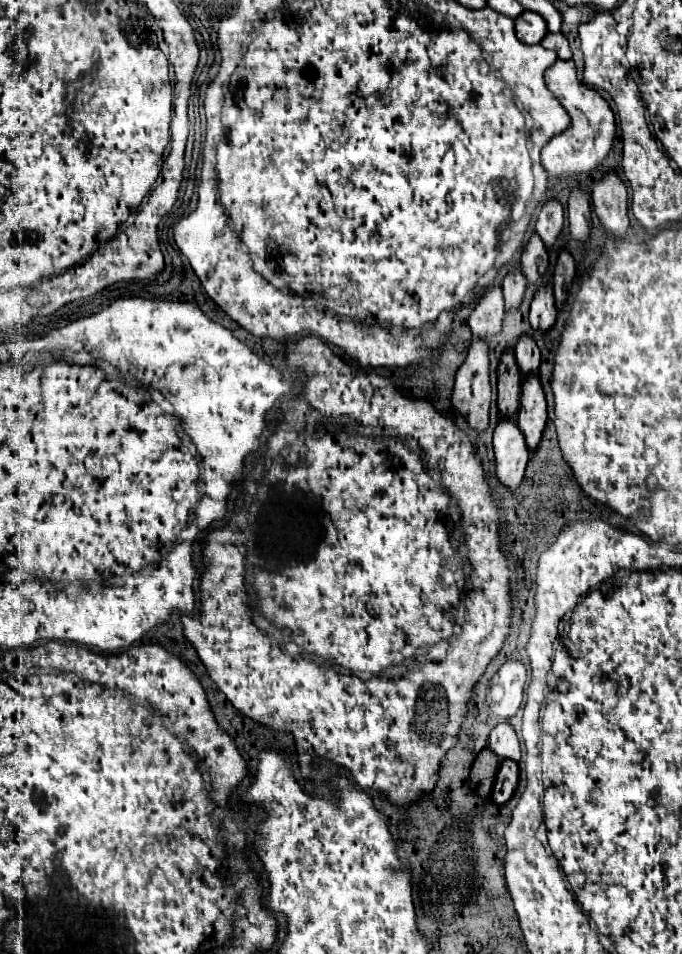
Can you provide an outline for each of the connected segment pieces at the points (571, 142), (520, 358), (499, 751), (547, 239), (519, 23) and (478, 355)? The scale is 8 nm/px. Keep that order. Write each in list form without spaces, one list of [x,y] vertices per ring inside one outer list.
[[[558,59],[546,71],[544,79],[546,79],[548,89],[558,97],[562,107],[568,111],[572,125],[564,133],[552,137],[550,143],[542,149],[542,167],[552,179],[592,177],[614,147],[614,137],[616,137],[614,113],[596,91],[588,89],[586,85],[578,81],[574,61]]]
[[[522,335],[520,337],[520,341],[514,347],[514,355],[516,355],[516,363],[520,367],[522,377],[538,373],[540,349],[536,347],[536,343],[534,343],[534,339],[530,335]]]
[[[500,723],[492,729],[488,747],[494,751],[494,755],[498,755],[498,759],[520,761],[520,741],[508,723]]]
[[[546,201],[544,207],[540,209],[540,215],[536,221],[536,233],[544,241],[546,249],[554,247],[554,243],[562,231],[562,225],[564,225],[562,205],[558,201]]]
[[[524,11],[518,19],[516,19],[516,35],[522,43],[526,45],[536,45],[544,39],[544,35],[548,33],[546,21],[536,15],[534,11]]]
[[[474,339],[464,365],[456,373],[456,385],[452,391],[452,405],[458,415],[462,415],[470,429],[482,433],[488,429],[490,421],[490,381],[488,381],[488,345],[480,339]]]

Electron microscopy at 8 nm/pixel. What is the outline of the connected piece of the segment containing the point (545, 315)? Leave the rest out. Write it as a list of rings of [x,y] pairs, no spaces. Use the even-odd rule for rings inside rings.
[[[544,285],[536,295],[530,305],[530,325],[534,331],[546,333],[554,327],[556,323],[556,307],[554,307],[554,295],[552,287]]]

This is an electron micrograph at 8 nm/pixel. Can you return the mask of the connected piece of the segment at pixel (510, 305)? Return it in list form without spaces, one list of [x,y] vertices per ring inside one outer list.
[[[516,269],[514,273],[510,273],[504,281],[502,281],[502,293],[504,293],[504,301],[506,301],[506,309],[518,309],[522,303],[526,291],[526,279],[522,277],[520,269]]]

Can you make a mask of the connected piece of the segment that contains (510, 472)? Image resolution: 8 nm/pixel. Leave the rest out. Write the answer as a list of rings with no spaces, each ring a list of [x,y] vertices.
[[[500,419],[494,431],[494,455],[498,481],[508,491],[516,491],[524,479],[530,453],[514,419]]]

